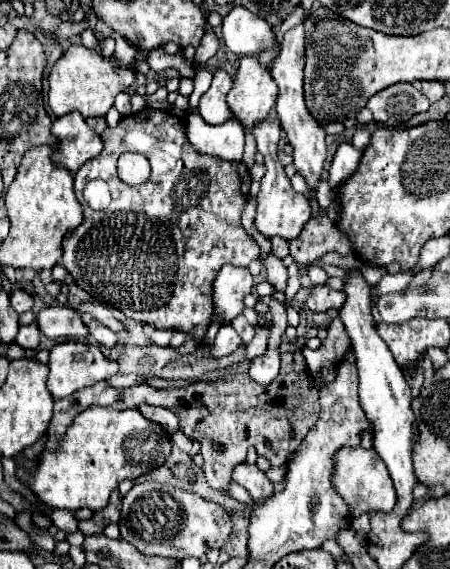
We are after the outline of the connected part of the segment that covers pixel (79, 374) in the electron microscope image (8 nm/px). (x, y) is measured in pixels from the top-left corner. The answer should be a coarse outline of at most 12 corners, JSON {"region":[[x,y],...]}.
{"region":[[98,346],[50,350],[48,390],[66,398],[118,374]]}

